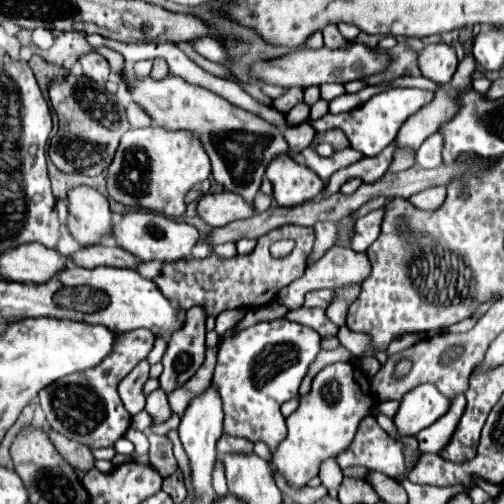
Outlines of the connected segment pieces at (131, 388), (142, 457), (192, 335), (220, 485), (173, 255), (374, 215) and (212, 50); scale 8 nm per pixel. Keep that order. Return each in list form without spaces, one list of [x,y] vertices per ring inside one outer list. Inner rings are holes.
[[[141,360],[121,382],[119,382],[119,396],[129,414],[139,414],[145,408],[145,394],[143,384],[149,378],[149,362]]]
[[[129,428],[129,432],[125,434],[125,438],[135,444],[135,461],[144,465],[150,465],[148,458],[149,441],[147,435],[142,431]]]
[[[195,306],[187,310],[187,320],[179,332],[171,336],[163,356],[163,374],[159,378],[165,392],[185,384],[205,358],[205,310]]]
[[[219,460],[219,464],[215,464],[215,472],[213,472],[213,488],[217,496],[223,496],[227,492],[227,484],[225,484],[225,472],[223,472],[223,462]]]
[[[127,212],[121,216],[117,224],[113,224],[113,234],[111,234],[117,244],[131,252],[139,260],[161,260],[161,262],[175,262],[181,258],[187,258],[191,254],[191,248],[199,240],[197,228],[185,224],[185,222],[175,222],[171,218],[165,218],[163,214],[155,212]]]
[[[383,208],[369,212],[359,222],[355,222],[355,236],[351,238],[351,248],[355,252],[365,252],[379,236],[383,220]]]
[[[211,38],[211,40],[191,40],[191,44],[193,44],[193,50],[199,52],[201,56],[205,56],[207,60],[213,60],[213,62],[219,62],[219,64],[227,62],[227,50],[215,38]]]

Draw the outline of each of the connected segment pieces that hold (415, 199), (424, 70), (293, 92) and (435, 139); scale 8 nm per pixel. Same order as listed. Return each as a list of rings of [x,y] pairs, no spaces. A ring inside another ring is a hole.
[[[427,188],[409,198],[421,210],[437,210],[445,202],[445,188]]]
[[[427,44],[417,58],[419,70],[425,78],[435,80],[439,86],[447,84],[457,68],[457,54],[451,44]]]
[[[291,88],[291,90],[287,90],[283,96],[275,98],[275,100],[273,100],[273,106],[287,114],[287,112],[289,112],[295,104],[299,104],[301,100],[303,100],[303,90],[301,90],[301,88]]]
[[[435,132],[417,150],[417,166],[421,166],[421,168],[437,168],[439,164],[443,164],[441,150],[443,150],[443,134]]]

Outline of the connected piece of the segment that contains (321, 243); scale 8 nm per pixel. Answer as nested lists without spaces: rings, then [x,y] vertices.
[[[319,222],[315,224],[315,246],[311,254],[307,256],[307,264],[315,262],[319,256],[323,256],[337,240],[337,228],[333,222]]]

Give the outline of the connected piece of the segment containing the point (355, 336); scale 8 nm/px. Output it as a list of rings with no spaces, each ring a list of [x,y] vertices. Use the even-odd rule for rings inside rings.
[[[341,326],[341,330],[339,330],[339,342],[345,346],[345,348],[349,348],[351,350],[351,354],[353,356],[357,356],[357,358],[361,358],[361,354],[369,348],[369,336],[363,336],[361,332],[351,332],[347,326]]]

